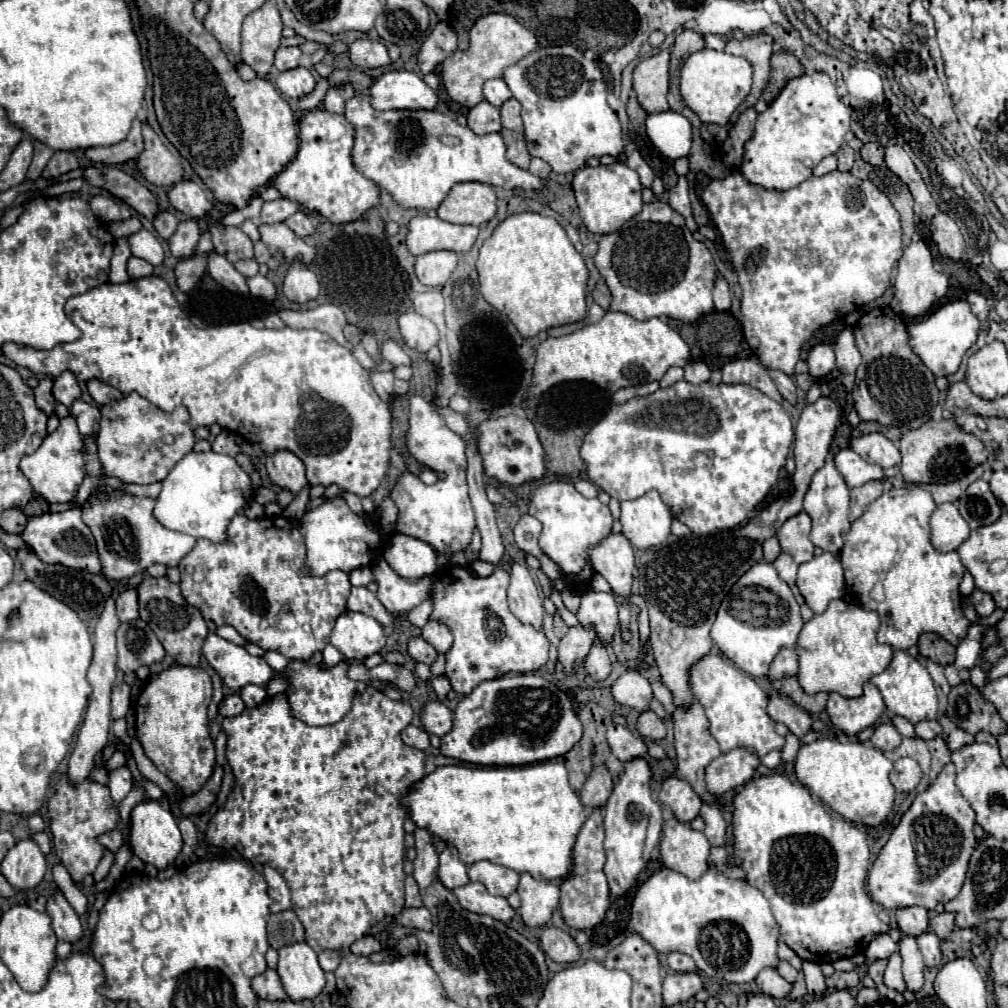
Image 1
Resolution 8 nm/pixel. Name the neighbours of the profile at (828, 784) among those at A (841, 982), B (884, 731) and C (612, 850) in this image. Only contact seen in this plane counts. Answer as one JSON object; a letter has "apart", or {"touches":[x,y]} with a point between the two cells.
{"A":"apart","B":{"touches":[876,747]},"C":"apart"}

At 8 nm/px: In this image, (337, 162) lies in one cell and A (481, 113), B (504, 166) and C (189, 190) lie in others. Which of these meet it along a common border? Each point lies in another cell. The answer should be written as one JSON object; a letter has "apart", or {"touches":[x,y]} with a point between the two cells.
{"A":"apart","B":{"touches":[351,156]},"C":"apart"}

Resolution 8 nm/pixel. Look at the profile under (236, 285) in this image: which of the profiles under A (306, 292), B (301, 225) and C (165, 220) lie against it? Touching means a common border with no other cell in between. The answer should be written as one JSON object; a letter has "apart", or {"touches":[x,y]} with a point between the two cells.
{"A":"apart","B":"apart","C":"apart"}

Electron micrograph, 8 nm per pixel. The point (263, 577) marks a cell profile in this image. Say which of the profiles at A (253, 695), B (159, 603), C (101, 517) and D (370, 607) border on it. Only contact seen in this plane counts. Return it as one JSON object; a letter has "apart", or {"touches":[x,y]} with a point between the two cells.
{"A":"apart","B":{"touches":[189,603]},"C":{"touches":[188,553]},"D":{"touches":[347,597]}}

